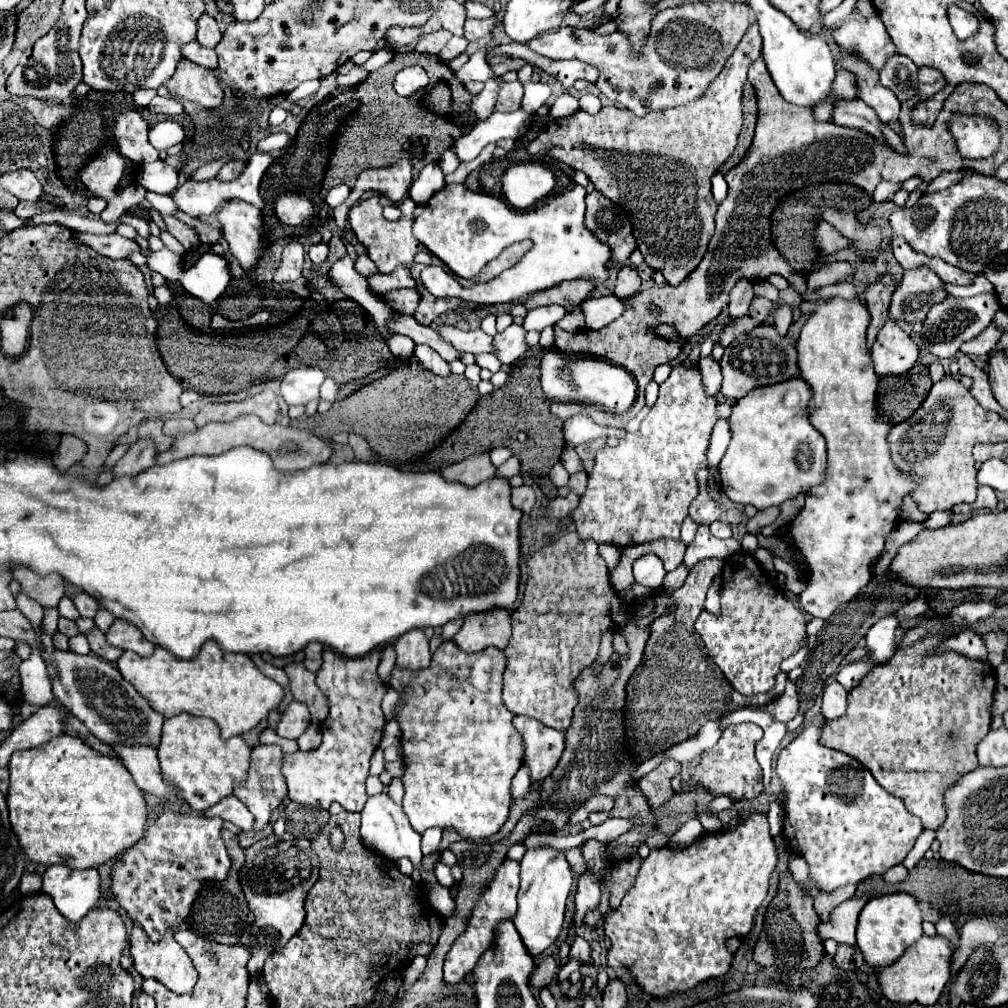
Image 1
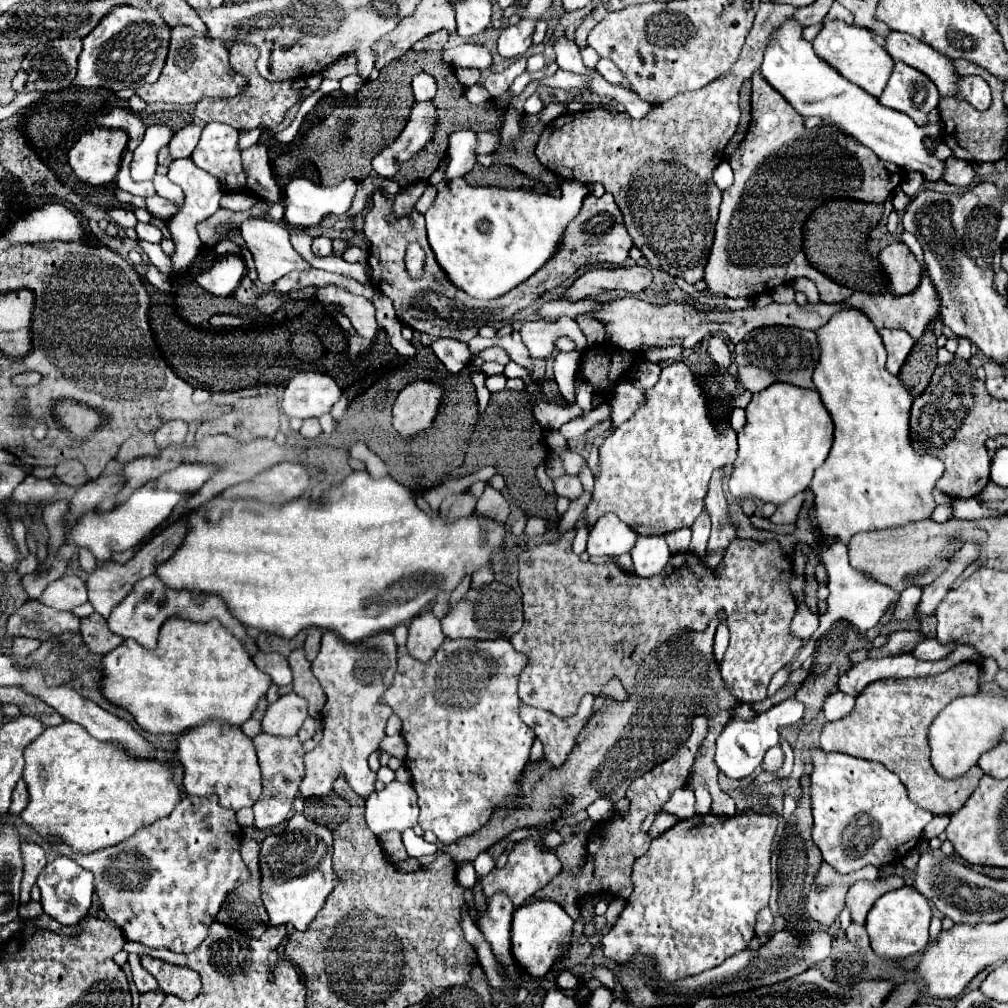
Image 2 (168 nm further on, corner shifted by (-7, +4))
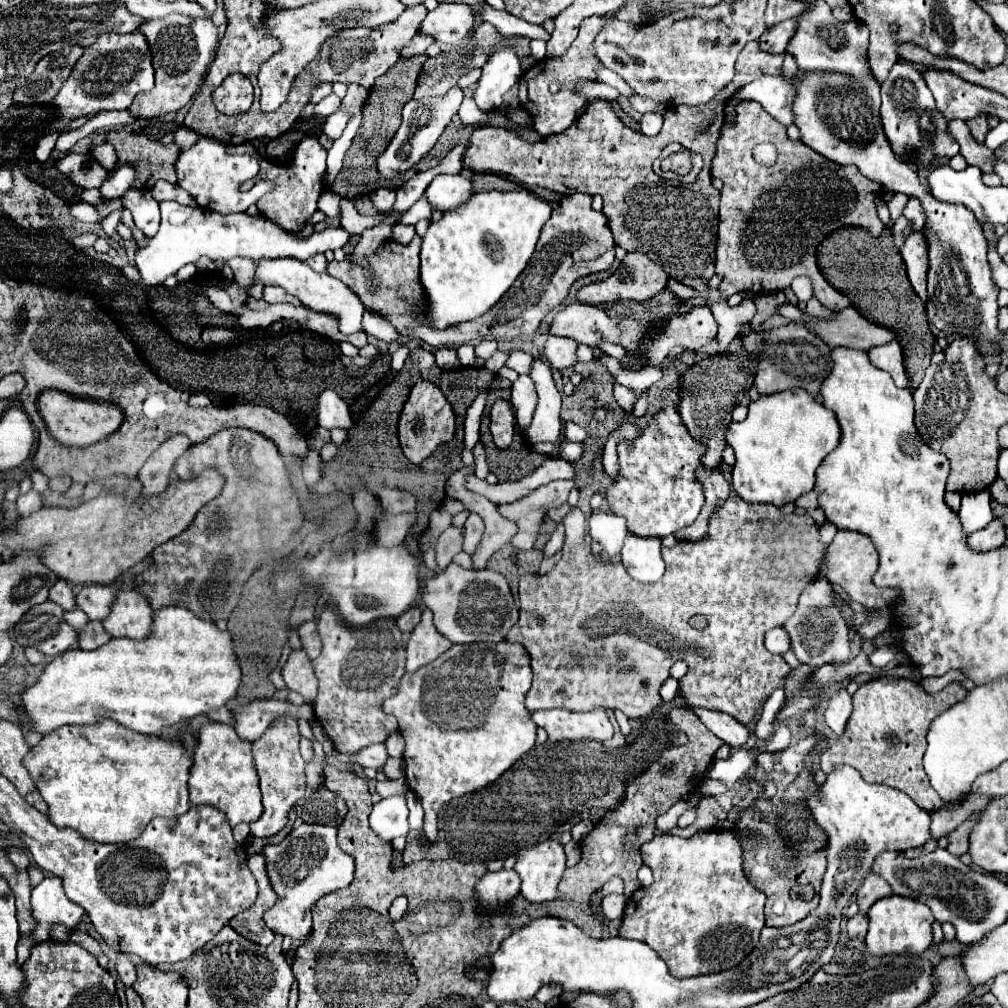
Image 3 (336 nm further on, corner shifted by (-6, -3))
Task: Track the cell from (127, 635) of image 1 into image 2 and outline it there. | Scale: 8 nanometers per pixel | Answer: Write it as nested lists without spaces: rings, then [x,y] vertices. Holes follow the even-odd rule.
[[[148,576],[140,582],[134,584],[132,592],[120,602],[116,604],[116,608],[112,608],[112,614],[108,618],[108,626],[114,634],[122,636],[122,638],[132,638],[136,640],[140,646],[144,648],[156,648],[156,640],[158,640],[158,632],[162,628],[162,624],[172,618],[172,616],[180,616],[186,620],[194,620],[194,622],[210,622],[212,618],[220,620],[222,626],[226,626],[240,642],[244,642],[248,638],[246,628],[240,626],[232,614],[228,614],[224,602],[220,602],[216,596],[206,596],[204,602],[196,602],[196,598],[192,594],[186,592],[178,592],[178,590],[170,590],[166,588],[156,576]]]

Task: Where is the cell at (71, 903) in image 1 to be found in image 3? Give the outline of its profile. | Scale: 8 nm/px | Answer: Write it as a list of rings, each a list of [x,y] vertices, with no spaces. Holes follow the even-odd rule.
[[[59,877],[43,879],[31,893],[31,907],[37,921],[37,929],[33,933],[33,941],[49,941],[49,927],[51,925],[65,925],[75,929],[85,913],[83,907],[73,903],[61,885]]]

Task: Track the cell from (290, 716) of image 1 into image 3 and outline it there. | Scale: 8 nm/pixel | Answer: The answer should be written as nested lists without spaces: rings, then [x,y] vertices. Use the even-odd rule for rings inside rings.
[[[267,699],[267,701],[251,701],[251,705],[239,707],[237,711],[231,711],[233,721],[235,721],[235,731],[241,739],[245,741],[255,741],[259,739],[265,729],[279,717],[279,715],[295,715],[299,721],[313,719],[313,707],[311,705],[303,705],[297,707],[291,701],[275,701],[275,699]]]

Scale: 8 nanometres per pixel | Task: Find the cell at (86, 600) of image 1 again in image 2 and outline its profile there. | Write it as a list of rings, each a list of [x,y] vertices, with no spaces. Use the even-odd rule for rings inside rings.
[[[66,574],[60,580],[54,580],[38,600],[56,610],[72,610],[88,600],[88,588],[82,578]]]

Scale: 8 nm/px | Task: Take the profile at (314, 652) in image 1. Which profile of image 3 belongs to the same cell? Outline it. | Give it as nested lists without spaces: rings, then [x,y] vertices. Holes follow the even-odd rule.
[[[317,619],[305,621],[299,627],[299,635],[301,635],[301,643],[303,643],[303,649],[307,651],[309,659],[315,659],[321,653],[321,637],[317,633]]]

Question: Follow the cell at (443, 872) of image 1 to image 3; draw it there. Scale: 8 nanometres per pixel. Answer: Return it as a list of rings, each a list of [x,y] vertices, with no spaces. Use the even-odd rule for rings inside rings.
[[[499,869],[495,873],[487,873],[475,887],[475,893],[479,895],[479,903],[483,909],[495,907],[503,909],[509,905],[509,901],[519,893],[521,879],[515,869]]]

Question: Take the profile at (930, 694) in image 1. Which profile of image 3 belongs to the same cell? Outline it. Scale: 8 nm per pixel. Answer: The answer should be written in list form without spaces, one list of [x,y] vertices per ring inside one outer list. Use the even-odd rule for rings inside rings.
[[[879,677],[869,683],[861,683],[853,695],[853,713],[849,717],[845,733],[821,755],[821,769],[831,773],[837,765],[855,767],[869,783],[891,785],[907,793],[921,809],[933,811],[949,807],[931,789],[927,773],[923,771],[923,755],[927,747],[927,731],[931,721],[959,703],[967,691],[959,683],[949,683],[935,695],[923,691],[923,687],[911,679]]]

